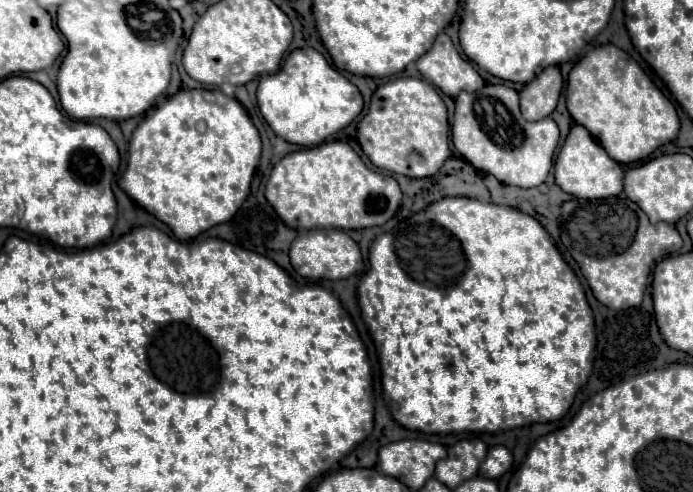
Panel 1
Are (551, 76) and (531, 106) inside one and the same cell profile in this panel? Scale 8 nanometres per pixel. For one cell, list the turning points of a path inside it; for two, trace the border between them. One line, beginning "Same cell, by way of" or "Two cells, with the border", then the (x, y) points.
Same cell, by way of (536, 90)

